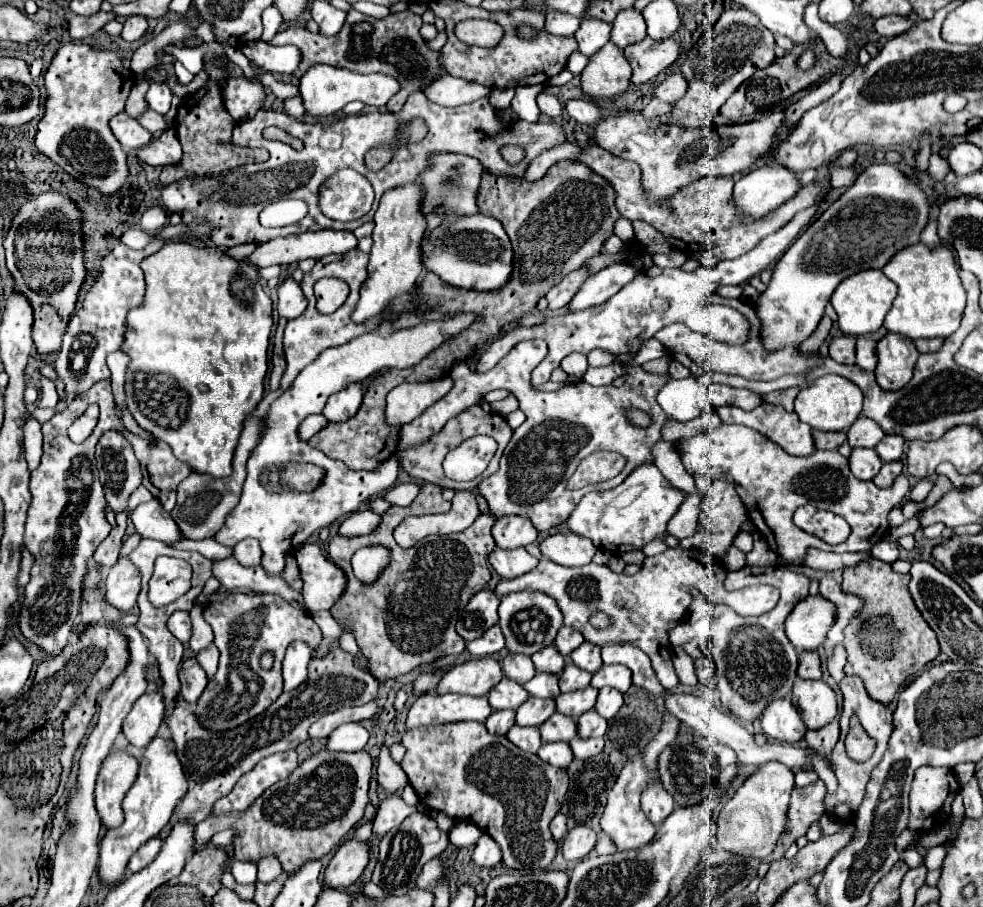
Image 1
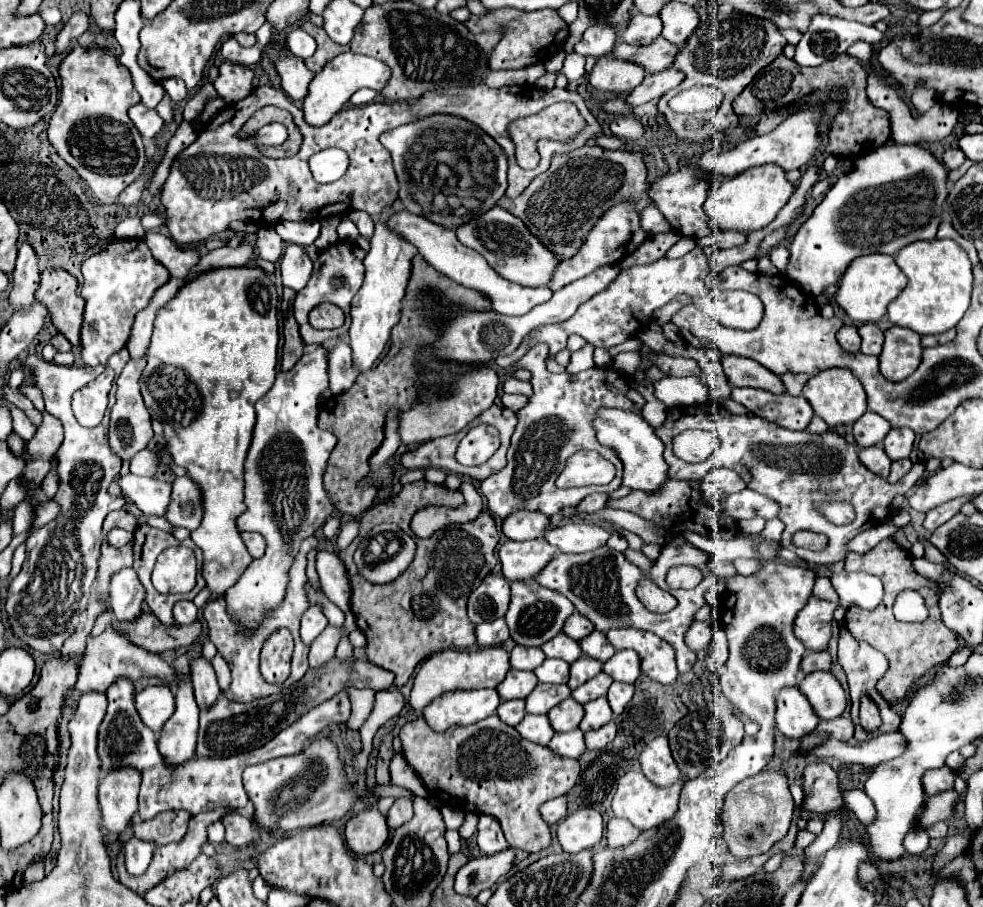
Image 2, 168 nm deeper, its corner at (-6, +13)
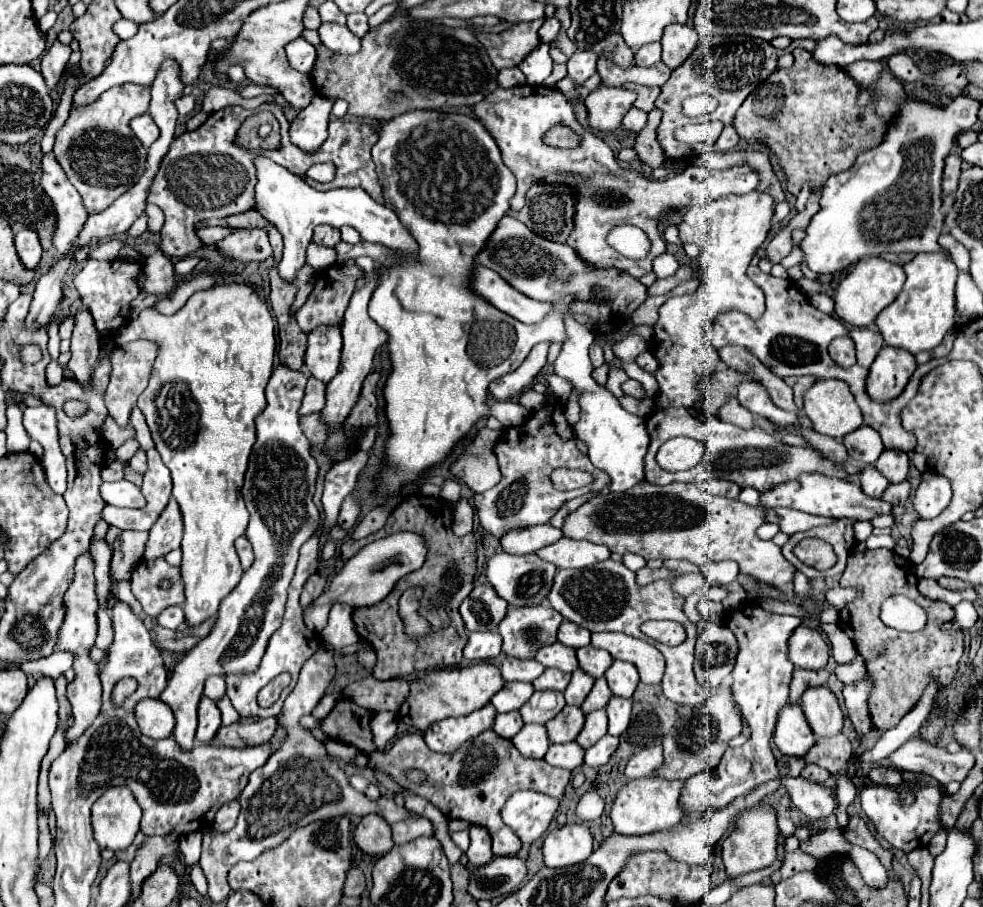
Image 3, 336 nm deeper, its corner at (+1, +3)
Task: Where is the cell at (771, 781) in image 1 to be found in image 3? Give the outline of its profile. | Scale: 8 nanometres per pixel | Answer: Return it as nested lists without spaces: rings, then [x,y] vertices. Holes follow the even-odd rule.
[[[757,805],[755,809],[749,809],[745,815],[739,815],[735,829],[721,845],[721,857],[727,875],[739,877],[769,867],[775,861],[775,853],[777,853],[777,833],[779,833],[777,815],[769,805]]]

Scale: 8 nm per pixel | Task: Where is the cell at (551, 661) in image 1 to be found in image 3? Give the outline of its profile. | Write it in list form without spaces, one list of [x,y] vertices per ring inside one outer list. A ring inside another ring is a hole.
[[[559,641],[543,647],[537,651],[535,659],[545,665],[545,667],[555,667],[555,669],[561,669],[565,673],[573,673],[577,667],[579,667],[579,661],[577,661],[577,653],[573,647],[565,647],[561,645]]]

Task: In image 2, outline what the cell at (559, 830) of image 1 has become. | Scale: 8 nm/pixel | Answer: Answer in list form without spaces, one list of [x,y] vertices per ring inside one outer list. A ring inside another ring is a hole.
[[[556,797],[556,799],[550,799],[550,801],[546,801],[542,805],[542,817],[550,825],[560,823],[566,815],[568,815],[568,801],[566,801],[566,797]]]

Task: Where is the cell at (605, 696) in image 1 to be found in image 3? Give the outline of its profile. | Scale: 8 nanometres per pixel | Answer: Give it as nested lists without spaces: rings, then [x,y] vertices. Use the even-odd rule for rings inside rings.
[[[613,697],[605,711],[609,717],[609,735],[619,737],[627,727],[629,727],[629,717],[631,717],[631,699],[621,699],[621,697]]]

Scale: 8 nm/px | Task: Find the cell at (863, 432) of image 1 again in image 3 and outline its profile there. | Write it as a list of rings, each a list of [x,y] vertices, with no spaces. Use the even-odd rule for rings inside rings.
[[[861,425],[853,433],[849,433],[843,443],[847,445],[847,453],[863,465],[875,465],[879,455],[885,451],[879,433],[869,425]]]

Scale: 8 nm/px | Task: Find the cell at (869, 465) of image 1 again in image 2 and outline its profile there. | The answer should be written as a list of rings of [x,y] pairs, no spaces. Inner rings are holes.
[[[880,445],[860,449],[860,461],[862,461],[872,473],[882,475],[882,477],[888,477],[888,471],[890,471],[890,459],[888,459],[886,451],[884,451]]]

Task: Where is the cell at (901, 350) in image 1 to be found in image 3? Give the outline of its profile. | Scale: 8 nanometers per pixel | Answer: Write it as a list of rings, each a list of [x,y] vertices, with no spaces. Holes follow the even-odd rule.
[[[883,347],[869,367],[867,375],[867,395],[873,401],[889,403],[901,395],[909,377],[913,375],[917,363],[905,349]]]

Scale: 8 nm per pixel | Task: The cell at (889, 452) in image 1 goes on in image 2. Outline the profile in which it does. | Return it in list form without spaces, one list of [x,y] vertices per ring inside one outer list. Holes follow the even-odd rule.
[[[900,427],[900,429],[890,429],[882,445],[890,459],[904,459],[910,455],[912,443],[914,443],[914,431]]]

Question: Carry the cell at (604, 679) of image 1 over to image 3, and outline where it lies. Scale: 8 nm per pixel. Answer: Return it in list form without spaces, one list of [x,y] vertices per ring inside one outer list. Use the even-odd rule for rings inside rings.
[[[615,661],[607,669],[605,677],[607,677],[607,683],[609,683],[613,695],[625,697],[625,699],[629,699],[635,693],[637,685],[639,685],[637,669],[635,669],[635,665],[631,665],[627,661]]]

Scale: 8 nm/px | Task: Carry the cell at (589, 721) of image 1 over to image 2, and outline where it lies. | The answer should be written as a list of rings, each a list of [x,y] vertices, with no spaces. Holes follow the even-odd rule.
[[[598,697],[594,701],[588,701],[584,705],[584,711],[586,711],[586,715],[584,715],[582,723],[580,723],[582,731],[598,729],[598,727],[602,727],[602,725],[612,721],[612,709],[610,709],[606,697]]]

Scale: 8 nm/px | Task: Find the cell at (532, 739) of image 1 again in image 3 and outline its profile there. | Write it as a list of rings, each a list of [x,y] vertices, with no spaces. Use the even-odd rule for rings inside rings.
[[[525,725],[511,741],[523,757],[539,759],[549,749],[549,737],[543,725]]]

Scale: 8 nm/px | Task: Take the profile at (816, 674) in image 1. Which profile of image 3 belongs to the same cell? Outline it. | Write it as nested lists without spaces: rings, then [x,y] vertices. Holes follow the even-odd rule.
[[[795,669],[793,673],[793,681],[791,681],[791,695],[789,695],[789,703],[799,703],[801,695],[805,689],[809,687],[819,687],[823,683],[827,683],[829,679],[829,671],[827,669],[819,669],[819,671],[809,671],[809,669]]]

